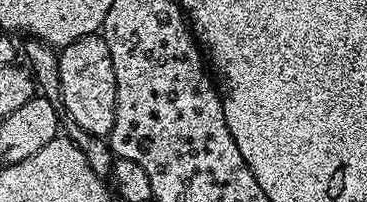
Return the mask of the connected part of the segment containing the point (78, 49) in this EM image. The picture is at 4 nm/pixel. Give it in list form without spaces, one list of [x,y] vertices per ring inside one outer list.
[[[98,33],[81,36],[58,51],[61,96],[66,117],[92,135],[110,135],[117,108],[117,80],[109,44]]]

